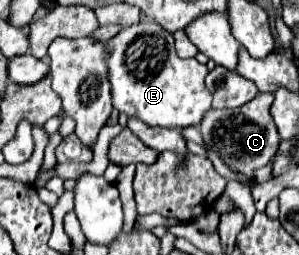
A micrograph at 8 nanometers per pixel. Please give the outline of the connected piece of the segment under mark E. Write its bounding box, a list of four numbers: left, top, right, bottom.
[105,22,211,128]

